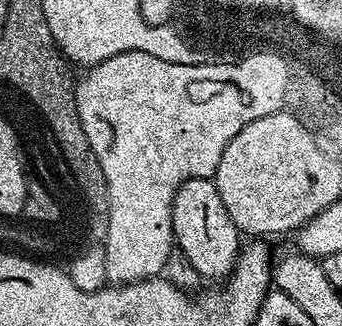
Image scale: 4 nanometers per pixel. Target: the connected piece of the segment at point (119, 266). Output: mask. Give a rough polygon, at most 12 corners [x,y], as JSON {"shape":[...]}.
{"shape":[[123,52],[75,86],[113,284],[158,277],[175,192],[280,114],[284,53]]}

